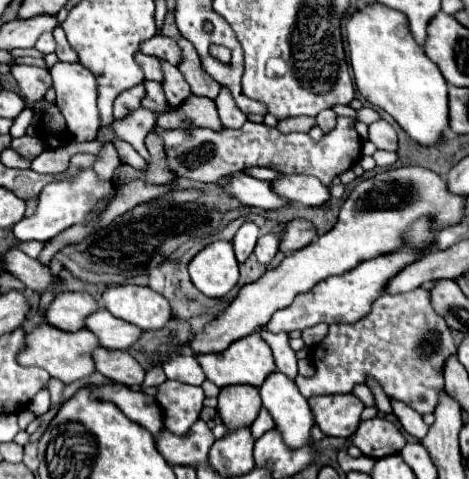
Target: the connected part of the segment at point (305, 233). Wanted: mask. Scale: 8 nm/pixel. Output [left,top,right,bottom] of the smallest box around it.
[280,219,316,253]

